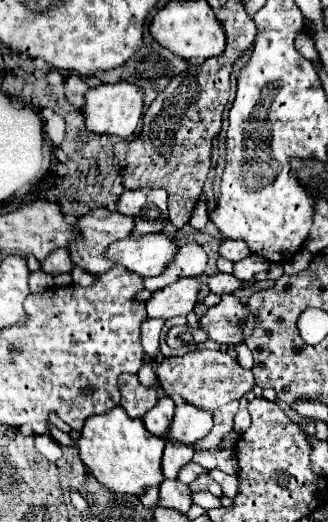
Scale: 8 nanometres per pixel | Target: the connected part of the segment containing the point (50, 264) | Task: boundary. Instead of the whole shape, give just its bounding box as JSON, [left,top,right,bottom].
[40,249,72,275]

